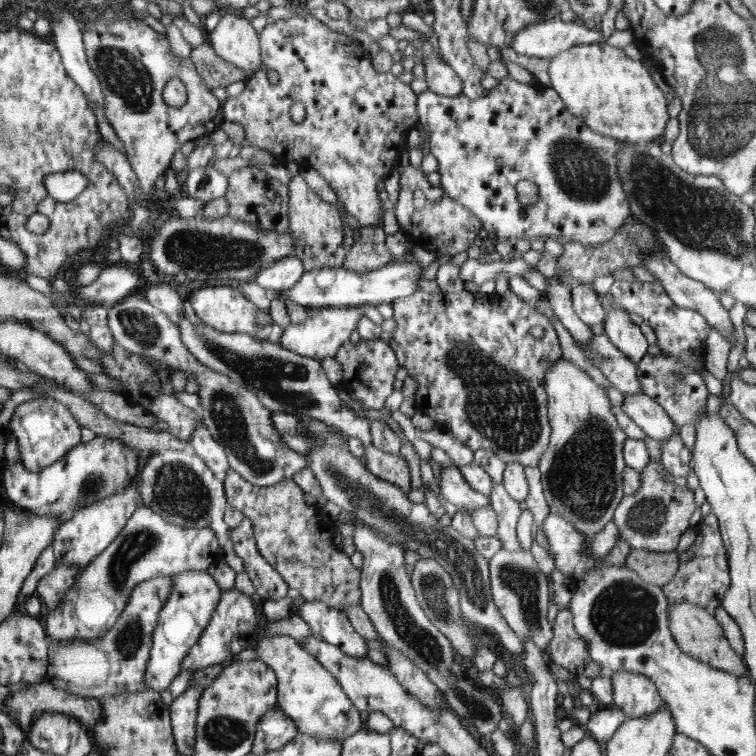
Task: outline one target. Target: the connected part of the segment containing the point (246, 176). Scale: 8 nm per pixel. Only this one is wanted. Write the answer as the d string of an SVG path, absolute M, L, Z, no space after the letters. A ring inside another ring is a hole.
M244 167L235 169L228 178L228 200L227 216L238 223L247 223L253 228L285 234L289 231L290 216L288 214L288 186L274 178L268 173L256 167Z

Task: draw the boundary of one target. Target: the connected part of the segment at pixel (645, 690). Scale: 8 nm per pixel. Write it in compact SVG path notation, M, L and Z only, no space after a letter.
M612 670L614 704L624 712L627 719L640 719L661 710L663 700L652 680L644 674Z

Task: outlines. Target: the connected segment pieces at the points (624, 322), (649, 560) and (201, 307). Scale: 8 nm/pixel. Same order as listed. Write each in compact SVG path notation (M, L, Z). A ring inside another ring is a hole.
M613 310L606 314L603 323L608 338L636 366L647 357L646 350L649 345L646 337L640 331L640 325L635 324L626 312Z
M631 548L626 557L626 567L639 573L644 581L664 586L670 582L679 567L677 552L654 552L646 548Z
M230 286L200 288L192 292L190 297L192 308L203 323L225 333L246 332L252 334L252 337L256 334L258 308L243 296L239 288L236 290Z

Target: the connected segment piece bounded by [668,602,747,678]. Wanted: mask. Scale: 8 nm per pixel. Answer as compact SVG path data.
M680 602L680 604L669 604L668 606L668 624L670 624L672 635L675 636L679 647L698 661L703 661L710 668L718 668L724 672L730 672L738 678L746 676L747 665L743 657L738 655L724 636L722 626L716 621L714 615L700 608L698 604L690 602Z

